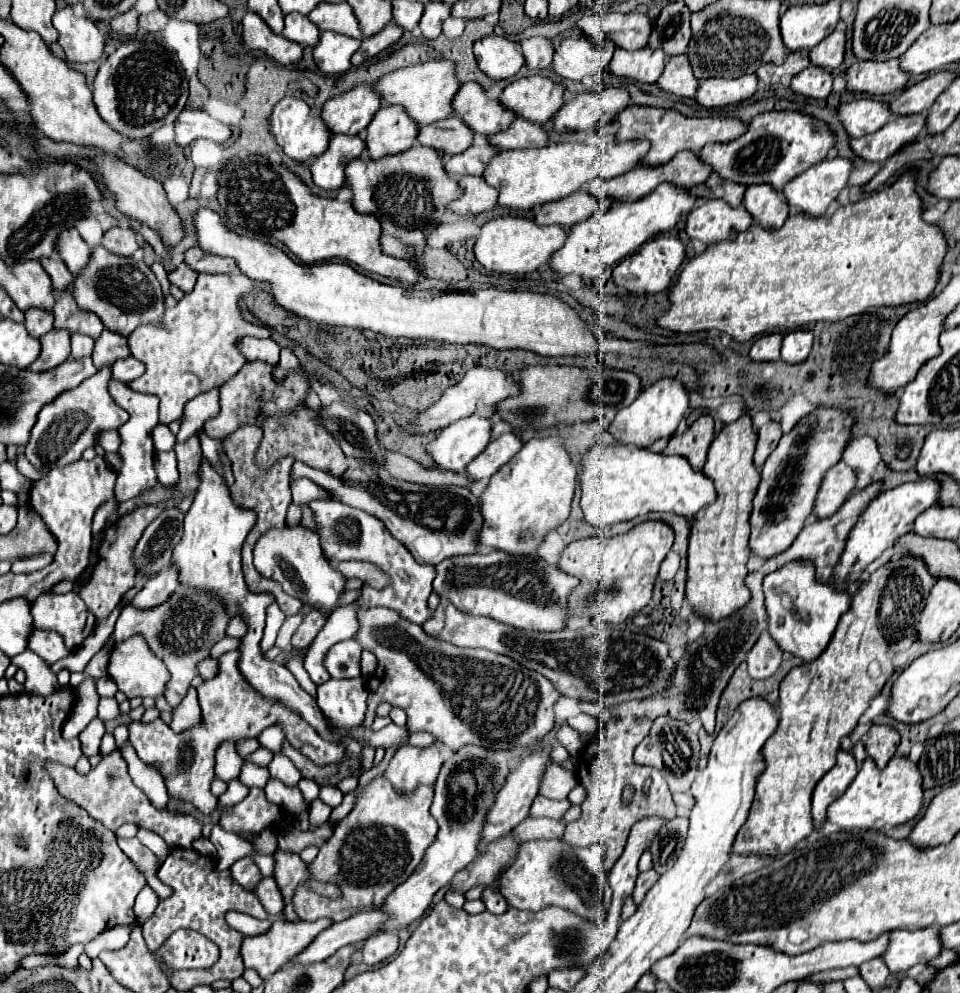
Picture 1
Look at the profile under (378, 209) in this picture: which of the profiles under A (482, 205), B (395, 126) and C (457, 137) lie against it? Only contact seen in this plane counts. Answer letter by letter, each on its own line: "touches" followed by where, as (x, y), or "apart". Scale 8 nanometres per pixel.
A: touches (460, 195)
B: touches (388, 154)
C: touches (432, 148)

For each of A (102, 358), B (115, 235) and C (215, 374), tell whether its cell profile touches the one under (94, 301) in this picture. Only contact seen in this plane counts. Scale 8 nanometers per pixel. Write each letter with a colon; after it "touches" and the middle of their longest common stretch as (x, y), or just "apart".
A: touches (116, 332)
B: touches (114, 253)
C: touches (150, 324)

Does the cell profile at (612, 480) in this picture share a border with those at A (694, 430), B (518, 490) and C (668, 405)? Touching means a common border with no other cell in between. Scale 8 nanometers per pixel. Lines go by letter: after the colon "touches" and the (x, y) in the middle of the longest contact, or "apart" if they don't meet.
A: touches (683, 457)
B: touches (578, 476)
C: touches (633, 445)

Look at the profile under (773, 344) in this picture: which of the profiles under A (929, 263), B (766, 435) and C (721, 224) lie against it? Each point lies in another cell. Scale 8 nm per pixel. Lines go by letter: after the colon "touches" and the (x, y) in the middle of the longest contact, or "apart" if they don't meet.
A: touches (765, 332)
B: apart
C: apart

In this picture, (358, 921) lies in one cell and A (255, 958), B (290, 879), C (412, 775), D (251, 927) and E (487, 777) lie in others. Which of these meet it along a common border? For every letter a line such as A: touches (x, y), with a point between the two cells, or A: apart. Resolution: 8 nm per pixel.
A: touches (310, 943)
B: apart
C: apart
D: apart
E: touches (386, 917)

